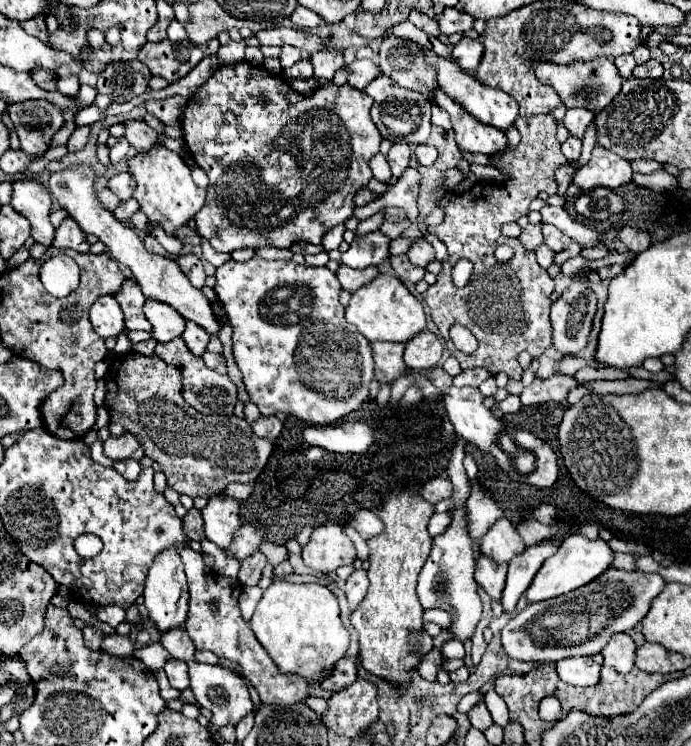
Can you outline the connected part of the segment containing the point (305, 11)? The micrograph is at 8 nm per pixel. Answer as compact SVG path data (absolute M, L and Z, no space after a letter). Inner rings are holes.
M297 6L297 10L291 14L291 22L297 26L297 28L303 28L303 30L311 30L311 28L317 28L323 18L315 12L311 12L309 8L303 8L303 6Z

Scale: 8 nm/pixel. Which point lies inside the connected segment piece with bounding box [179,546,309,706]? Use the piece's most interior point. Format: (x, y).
(214, 623)

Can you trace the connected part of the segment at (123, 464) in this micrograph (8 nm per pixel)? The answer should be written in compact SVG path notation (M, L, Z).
M119 460L113 466L125 480L137 480L137 476L141 474L141 464L137 460Z

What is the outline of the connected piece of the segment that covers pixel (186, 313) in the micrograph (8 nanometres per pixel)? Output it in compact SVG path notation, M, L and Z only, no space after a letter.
M79 164L79 166L71 166L59 172L53 172L49 176L49 190L53 194L53 198L59 202L59 206L87 232L87 234L95 234L111 252L111 258L117 260L119 264L125 264L131 268L137 284L141 286L141 292L147 298L153 300L161 300L165 304L169 304L171 308L175 308L185 320L193 320L199 326L203 326L209 334L217 334L219 330L219 322L213 314L213 308L209 304L209 300L201 294L201 290L193 288L189 284L189 280L183 276L183 272L179 270L177 264L173 264L171 258L165 256L157 256L157 254L149 254L143 246L143 242L139 240L137 232L119 222L113 212L109 212L103 204L99 204L97 200L97 190L95 190L95 170L89 164Z

